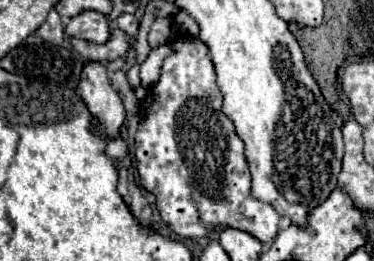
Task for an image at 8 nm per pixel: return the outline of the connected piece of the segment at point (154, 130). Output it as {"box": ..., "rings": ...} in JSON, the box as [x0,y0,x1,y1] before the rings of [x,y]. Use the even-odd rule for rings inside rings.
{"box":[136,36,278,242],"rings":[[[178,36],[168,42],[172,54],[164,58],[160,80],[152,88],[152,100],[144,104],[142,120],[136,130],[136,170],[142,188],[156,196],[156,208],[168,228],[180,238],[200,238],[216,230],[220,224],[204,222],[200,204],[208,200],[226,200],[234,208],[240,208],[240,230],[252,232],[260,242],[270,242],[278,234],[278,212],[250,196],[250,170],[244,158],[244,144],[236,136],[234,126],[226,114],[222,114],[222,94],[216,86],[216,74],[210,60],[210,52],[204,44],[192,42],[190,36]]]}

